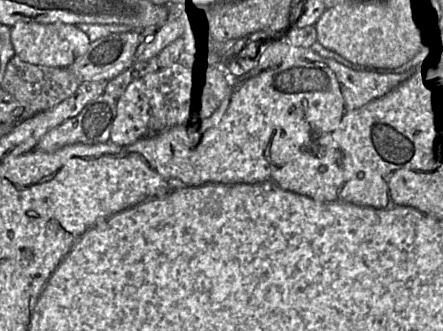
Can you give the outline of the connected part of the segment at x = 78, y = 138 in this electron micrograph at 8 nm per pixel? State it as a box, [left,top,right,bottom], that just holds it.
[34,94,117,152]

